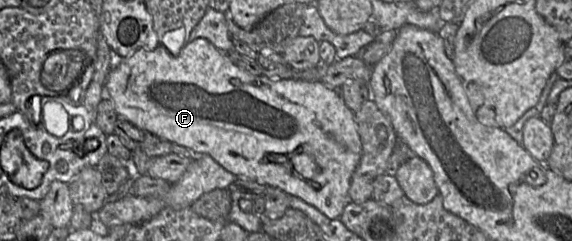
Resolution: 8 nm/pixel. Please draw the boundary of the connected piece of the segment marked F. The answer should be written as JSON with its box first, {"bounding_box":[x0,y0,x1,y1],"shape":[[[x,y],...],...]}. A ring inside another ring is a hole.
{"bounding_box":[106,38,362,219],"shape":[[[204,38],[188,41],[177,56],[173,56],[162,44],[153,50],[138,49],[133,55],[123,58],[117,67],[110,70],[106,81],[106,96],[113,102],[119,117],[130,121],[144,132],[150,132],[172,144],[187,147],[194,154],[208,154],[237,178],[246,178],[267,187],[278,188],[286,194],[296,196],[314,206],[330,219],[340,218],[345,205],[350,202],[351,178],[362,154],[362,144],[357,125],[354,122],[354,112],[347,107],[333,88],[326,86],[322,81],[268,78],[265,75],[255,76],[240,69],[231,62],[226,54],[227,51],[219,51]],[[271,153],[277,154],[271,155],[271,159],[268,160],[266,156]]]}

